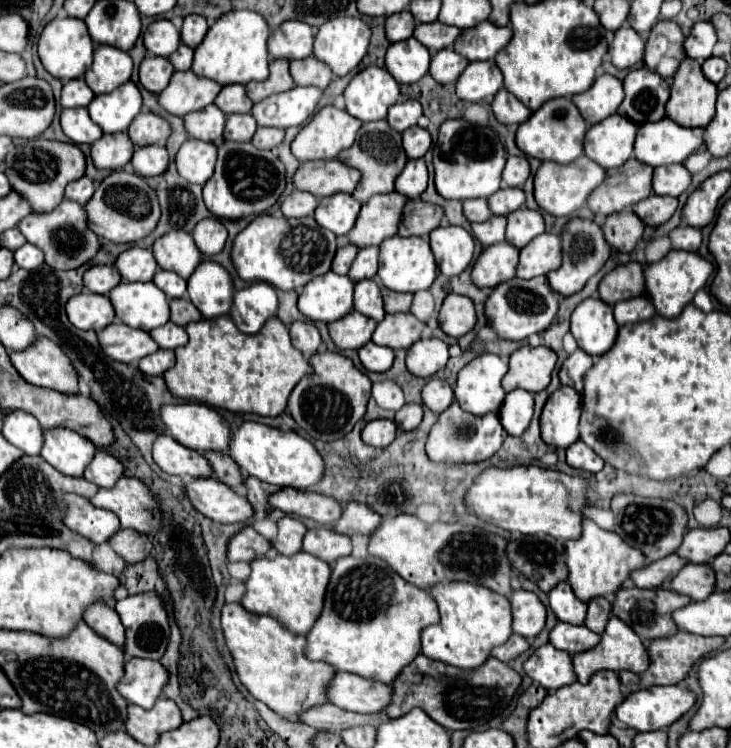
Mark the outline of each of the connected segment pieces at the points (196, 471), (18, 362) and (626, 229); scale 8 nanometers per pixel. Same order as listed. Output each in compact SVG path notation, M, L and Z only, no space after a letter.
M158 435L152 445L152 457L156 465L170 475L190 475L190 477L210 477L212 469L202 453L192 451L170 435Z
M38 335L28 349L12 351L10 359L28 383L68 395L78 393L78 379L70 359L50 339Z
M626 209L622 213L610 215L604 221L602 231L610 247L620 253L630 253L644 233L644 223L638 219L638 215L634 215L632 209Z

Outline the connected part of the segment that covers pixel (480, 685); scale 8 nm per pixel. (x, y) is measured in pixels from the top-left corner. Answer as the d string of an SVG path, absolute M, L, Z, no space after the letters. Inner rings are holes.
M420 653L394 679L392 701L384 709L384 713L394 719L394 717L406 715L414 707L424 707L430 719L434 719L448 731L456 731L456 729L474 731L508 705L508 701L512 699L520 683L522 683L522 677L512 667L508 667L506 663L494 657L486 659L486 663L476 669L458 669L440 661L432 661ZM442 669L452 669L452 671L442 675Z

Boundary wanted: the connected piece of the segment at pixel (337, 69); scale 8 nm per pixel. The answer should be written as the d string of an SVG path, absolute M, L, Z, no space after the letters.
M360 17L330 19L316 33L314 55L330 65L336 77L348 75L368 51L370 25Z

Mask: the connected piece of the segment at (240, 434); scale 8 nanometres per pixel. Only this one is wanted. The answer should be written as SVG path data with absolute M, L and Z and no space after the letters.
M244 421L232 431L228 455L232 455L242 473L258 477L260 481L276 487L306 489L314 485L324 473L324 461L308 439L300 437L294 431L274 429L256 421Z

